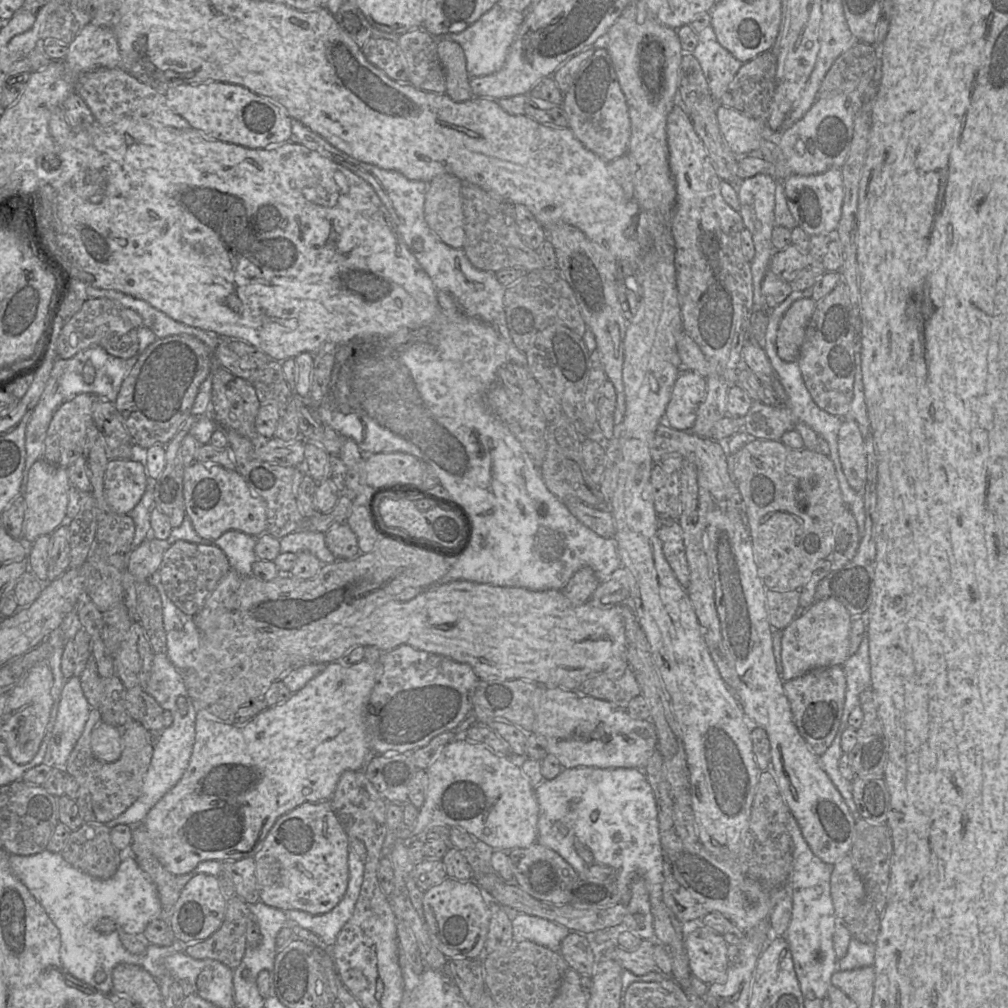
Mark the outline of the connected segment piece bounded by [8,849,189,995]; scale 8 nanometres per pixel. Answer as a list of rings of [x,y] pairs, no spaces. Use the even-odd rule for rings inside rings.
[[[47,849],[44,851],[23,856],[11,854],[8,856],[12,873],[26,886],[30,894],[44,909],[47,916],[59,930],[60,935],[60,960],[64,970],[72,977],[85,982],[101,993],[107,995],[114,991],[112,973],[114,968],[122,963],[134,964],[143,967],[156,980],[168,973],[164,966],[166,957],[183,952],[189,943],[175,939],[170,946],[157,946],[149,944],[143,954],[137,955],[127,951],[121,940],[119,931],[129,934],[143,934],[147,925],[161,916],[162,906],[157,888],[149,875],[144,872],[127,852],[121,852],[121,863],[116,874],[107,880],[100,880],[71,866],[60,853],[54,853]],[[101,918],[110,918],[119,926],[117,931],[110,934],[101,934],[96,930],[96,924]]]

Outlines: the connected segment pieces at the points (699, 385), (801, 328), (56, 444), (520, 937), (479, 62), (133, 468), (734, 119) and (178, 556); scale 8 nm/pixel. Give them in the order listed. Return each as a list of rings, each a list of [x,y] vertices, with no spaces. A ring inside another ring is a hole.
[[[694,371],[681,372],[674,383],[664,421],[674,429],[691,431],[706,389],[706,378]]]
[[[802,298],[784,313],[776,336],[777,354],[783,361],[797,361],[815,304],[812,298]]]
[[[87,393],[78,394],[56,410],[47,429],[43,459],[54,466],[67,468],[76,459],[83,456],[87,430],[93,424],[91,407],[94,397],[97,396]]]
[[[513,914],[514,941],[531,941],[552,951],[559,952],[561,943],[571,931],[553,921],[526,914]]]
[[[496,3],[464,31],[446,34],[442,38],[455,41],[462,47],[470,78],[490,75],[499,71],[505,64],[510,46],[525,15],[525,12],[506,11]]]
[[[110,459],[104,476],[106,500],[114,512],[128,515],[142,499],[149,484],[140,460]]]
[[[722,105],[716,109],[716,118],[723,139],[736,156],[762,158],[758,148],[760,142],[764,140],[761,131],[766,121],[748,117]]]
[[[177,541],[165,552],[158,571],[171,601],[185,614],[194,617],[230,569],[230,562],[219,547]]]

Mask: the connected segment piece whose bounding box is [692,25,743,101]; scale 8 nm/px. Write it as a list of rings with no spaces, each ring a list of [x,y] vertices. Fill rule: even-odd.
[[[711,25],[707,26],[697,34],[698,44],[692,54],[696,57],[702,68],[712,97],[716,101],[719,101],[743,63],[720,45]]]

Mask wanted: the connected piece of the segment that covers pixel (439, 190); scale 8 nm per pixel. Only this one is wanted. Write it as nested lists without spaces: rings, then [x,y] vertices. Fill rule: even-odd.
[[[438,175],[429,181],[425,198],[425,221],[446,245],[461,249],[465,243],[462,181],[454,175]]]

